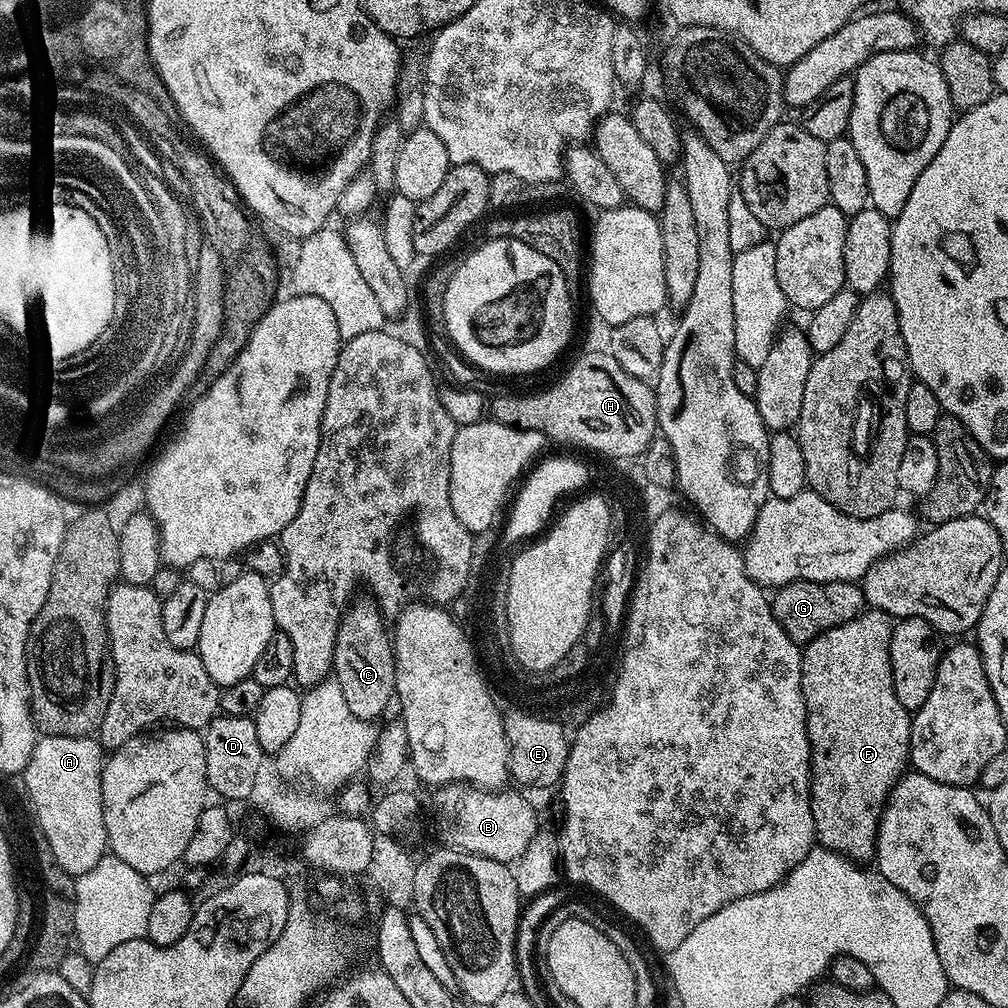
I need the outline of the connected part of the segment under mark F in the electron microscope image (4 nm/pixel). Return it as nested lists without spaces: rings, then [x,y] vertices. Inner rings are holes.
[[[865,610],[850,622],[834,626],[803,645],[800,657],[808,747],[812,750],[810,795],[816,839],[831,852],[853,862],[868,862],[875,857],[880,815],[888,805],[888,796],[910,764],[913,713],[908,712],[902,702],[898,702],[898,694],[894,694],[890,666],[893,627],[886,613]]]

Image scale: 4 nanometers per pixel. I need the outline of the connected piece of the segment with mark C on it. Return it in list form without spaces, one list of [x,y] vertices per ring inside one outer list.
[[[368,598],[355,604],[345,608],[340,618],[331,671],[338,686],[342,686],[342,698],[346,698],[350,711],[358,718],[376,722],[396,695],[396,655],[392,652],[389,625],[384,625],[384,613]]]

